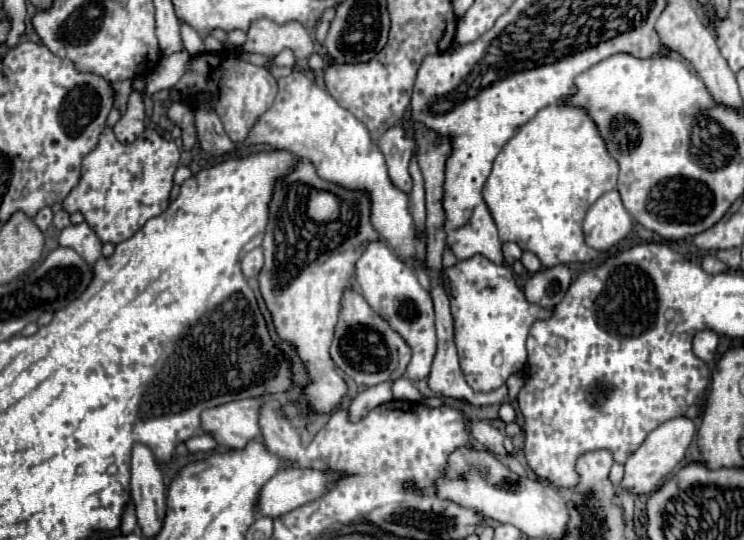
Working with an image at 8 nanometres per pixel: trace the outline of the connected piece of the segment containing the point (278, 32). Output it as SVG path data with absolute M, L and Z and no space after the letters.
M255 20L247 30L247 42L241 46L245 52L257 52L263 56L277 56L289 48L297 60L309 58L313 52L313 38L299 22L287 22L277 26L271 20Z

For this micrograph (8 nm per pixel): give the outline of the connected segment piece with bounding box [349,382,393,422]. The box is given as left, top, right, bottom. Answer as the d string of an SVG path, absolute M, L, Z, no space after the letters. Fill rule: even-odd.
M381 382L377 386L371 386L367 390L363 390L357 398L353 398L351 406L349 406L349 420L351 422L359 422L363 420L373 408L385 404L393 400L391 396L391 382Z

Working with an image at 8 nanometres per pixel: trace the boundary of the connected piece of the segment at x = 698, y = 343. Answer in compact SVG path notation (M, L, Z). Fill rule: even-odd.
M701 330L695 334L693 338L693 352L697 358L705 360L705 362L711 362L715 358L715 352L717 352L717 334L713 330Z

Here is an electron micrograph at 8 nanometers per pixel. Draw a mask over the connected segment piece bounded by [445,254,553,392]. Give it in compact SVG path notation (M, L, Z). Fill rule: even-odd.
M481 254L457 262L445 274L455 320L455 346L465 380L477 392L497 390L513 372L523 368L527 360L525 340L529 326L539 318L551 316L553 310L529 304L513 272L505 264L493 264Z

